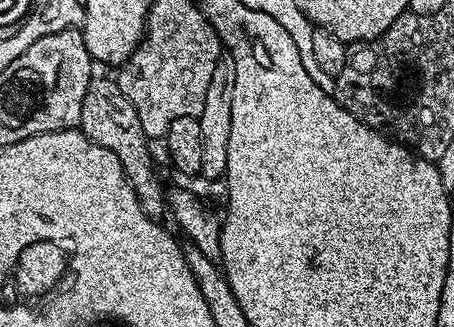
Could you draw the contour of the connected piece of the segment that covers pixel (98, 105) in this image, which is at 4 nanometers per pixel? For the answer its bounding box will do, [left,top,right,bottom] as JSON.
[79,77,167,220]

